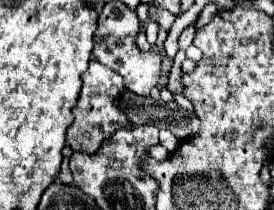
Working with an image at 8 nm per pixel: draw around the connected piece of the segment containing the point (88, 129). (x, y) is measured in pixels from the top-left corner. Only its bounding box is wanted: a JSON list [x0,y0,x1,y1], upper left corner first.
[67,59,129,153]

